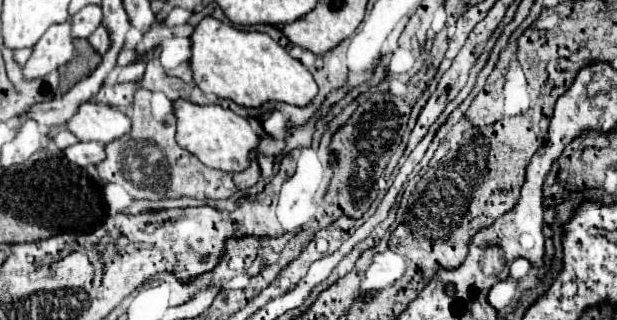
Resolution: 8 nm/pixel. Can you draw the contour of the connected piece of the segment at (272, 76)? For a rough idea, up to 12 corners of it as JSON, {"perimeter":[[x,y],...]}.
{"perimeter":[[214,16],[194,28],[202,92],[308,104],[318,86],[264,32]]}

